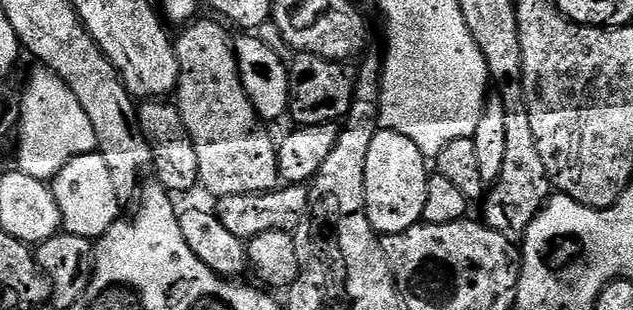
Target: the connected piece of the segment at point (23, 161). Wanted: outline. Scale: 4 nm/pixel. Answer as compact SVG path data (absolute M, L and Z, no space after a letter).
M38 69L38 72L30 79L30 84L24 87L22 91L22 118L20 126L16 131L16 139L18 135L18 163L16 163L17 170L28 173L28 177L36 177L43 181L53 180L54 176L60 173L60 169L64 169L64 165L68 165L68 161L72 161L74 157L88 154L89 151L98 150L98 142L96 141L96 129L92 129L92 121L88 121L88 113L84 113L84 108L80 106L80 101L76 101L76 93L72 93L72 89L68 89L68 85L62 78L52 71L45 69Z

